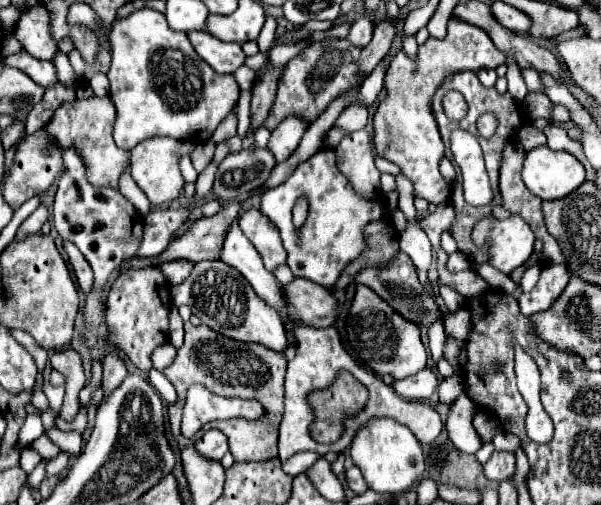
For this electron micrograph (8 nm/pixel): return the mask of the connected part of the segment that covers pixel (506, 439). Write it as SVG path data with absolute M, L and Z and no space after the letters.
M497 432L493 438L493 444L497 450L507 450L507 452L515 452L519 448L519 438L509 434L509 432Z

